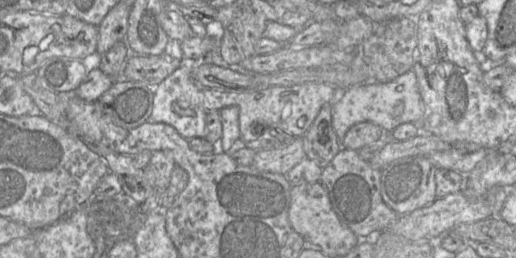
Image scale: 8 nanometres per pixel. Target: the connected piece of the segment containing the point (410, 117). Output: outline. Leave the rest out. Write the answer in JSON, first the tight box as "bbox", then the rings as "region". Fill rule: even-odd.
{"bbox":[332,69,425,144],"region":[[[413,69],[401,74],[394,80],[387,83],[369,81],[363,84],[352,86],[346,89],[343,97],[332,105],[332,126],[341,144],[343,143],[347,131],[357,123],[373,122],[379,125],[385,132],[390,133],[397,126],[404,123],[415,123],[420,126],[424,116],[425,105],[419,92],[418,80]],[[398,102],[403,103],[404,110],[399,117],[396,117],[394,116],[394,107]]]}

